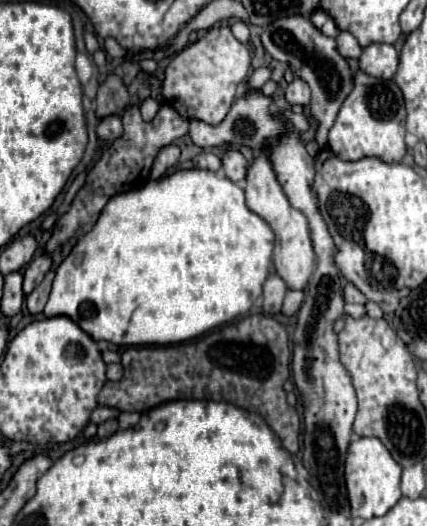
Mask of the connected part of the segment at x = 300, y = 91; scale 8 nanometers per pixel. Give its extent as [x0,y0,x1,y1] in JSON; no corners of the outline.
[285,77,311,107]

